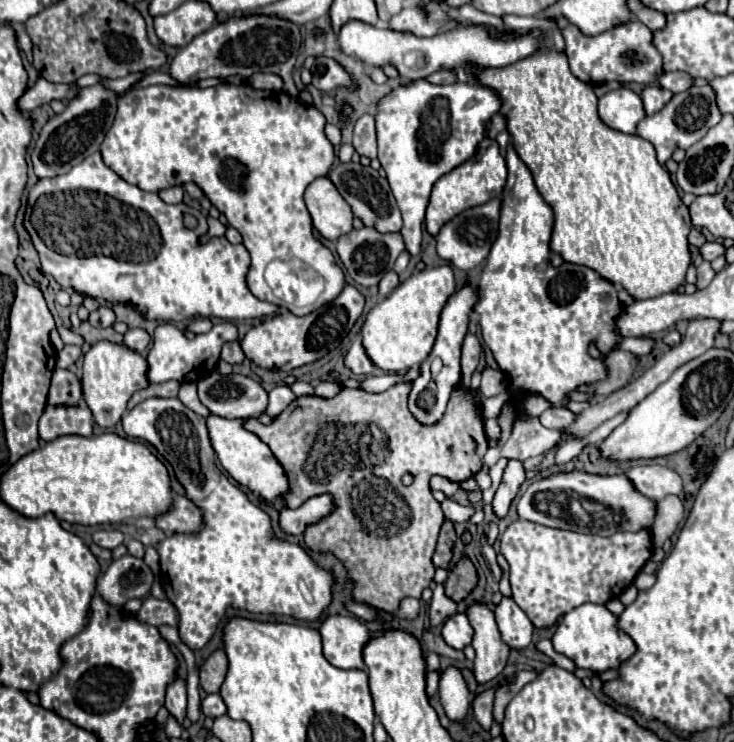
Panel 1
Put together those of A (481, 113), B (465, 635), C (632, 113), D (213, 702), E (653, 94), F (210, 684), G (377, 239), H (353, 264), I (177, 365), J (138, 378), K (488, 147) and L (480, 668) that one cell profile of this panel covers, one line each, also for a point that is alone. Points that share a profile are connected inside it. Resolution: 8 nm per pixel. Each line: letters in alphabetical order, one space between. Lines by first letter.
A
B
C
D
E
F
G H
I
J
K
L

